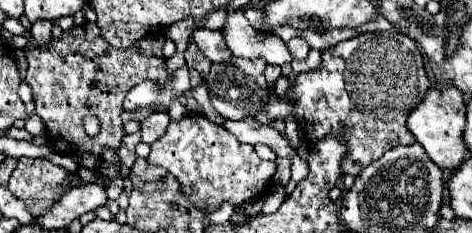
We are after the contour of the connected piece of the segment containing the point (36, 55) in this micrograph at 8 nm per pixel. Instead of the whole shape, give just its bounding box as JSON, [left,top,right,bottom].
[24,22,168,200]

